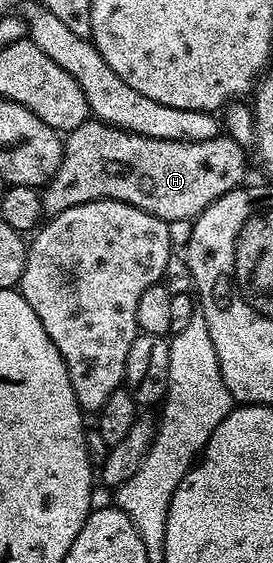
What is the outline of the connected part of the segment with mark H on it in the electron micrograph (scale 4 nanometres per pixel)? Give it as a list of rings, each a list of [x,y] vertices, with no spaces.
[[[89,119],[67,134],[63,142],[62,163],[52,180],[42,189],[44,211],[48,215],[91,201],[121,201],[169,223],[188,223],[222,195],[241,188],[246,181],[244,176],[248,173],[249,154],[227,135],[205,141],[167,141],[128,133],[104,121]]]

